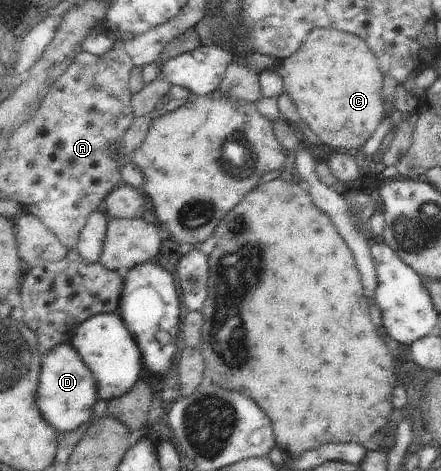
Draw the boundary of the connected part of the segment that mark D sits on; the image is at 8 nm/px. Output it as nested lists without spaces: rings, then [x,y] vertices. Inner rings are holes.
[[[70,343],[57,345],[45,355],[39,373],[37,404],[42,417],[58,433],[73,432],[88,422],[97,401],[96,380]]]

